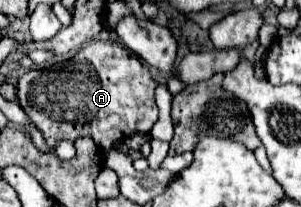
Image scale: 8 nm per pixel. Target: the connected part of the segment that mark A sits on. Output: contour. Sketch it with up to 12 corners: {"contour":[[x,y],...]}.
{"contour":[[113,40],[27,72],[17,100],[51,152],[111,150],[159,112],[149,68]]}

